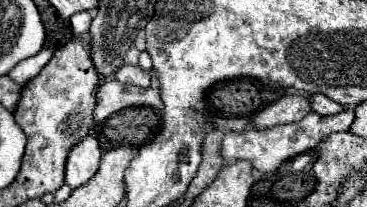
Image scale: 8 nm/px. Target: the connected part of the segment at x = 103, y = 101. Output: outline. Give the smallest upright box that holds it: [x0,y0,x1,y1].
[94,79,162,123]

